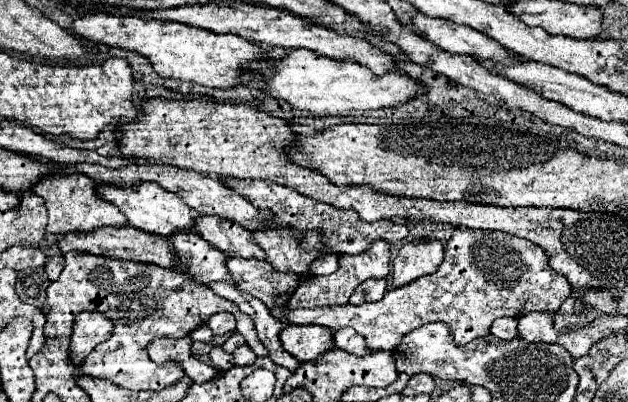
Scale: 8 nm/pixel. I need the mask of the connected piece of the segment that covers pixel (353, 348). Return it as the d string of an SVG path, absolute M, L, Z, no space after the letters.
M342 328L342 330L334 330L332 334L334 334L334 346L336 348L342 348L342 350L356 354L356 356L364 356L370 352L364 344L364 338L356 330Z

